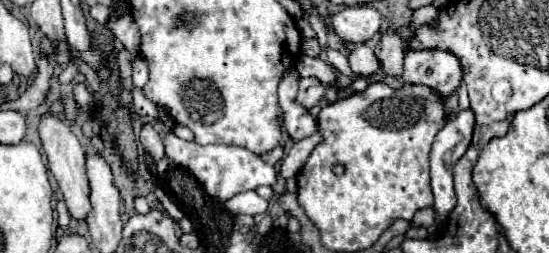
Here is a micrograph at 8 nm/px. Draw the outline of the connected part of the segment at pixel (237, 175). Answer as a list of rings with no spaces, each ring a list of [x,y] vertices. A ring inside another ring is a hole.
[[[142,118],[142,122],[150,122],[158,134],[164,140],[166,146],[166,154],[170,156],[170,162],[186,166],[196,178],[198,182],[204,186],[204,190],[220,200],[226,202],[232,196],[246,192],[246,190],[256,190],[258,186],[274,186],[278,180],[278,170],[270,164],[266,164],[260,156],[256,156],[254,152],[248,152],[246,148],[238,148],[238,146],[226,146],[226,144],[212,144],[212,146],[200,146],[196,142],[184,142],[180,138],[176,138],[172,132],[166,132],[162,124],[158,124],[152,118]]]

